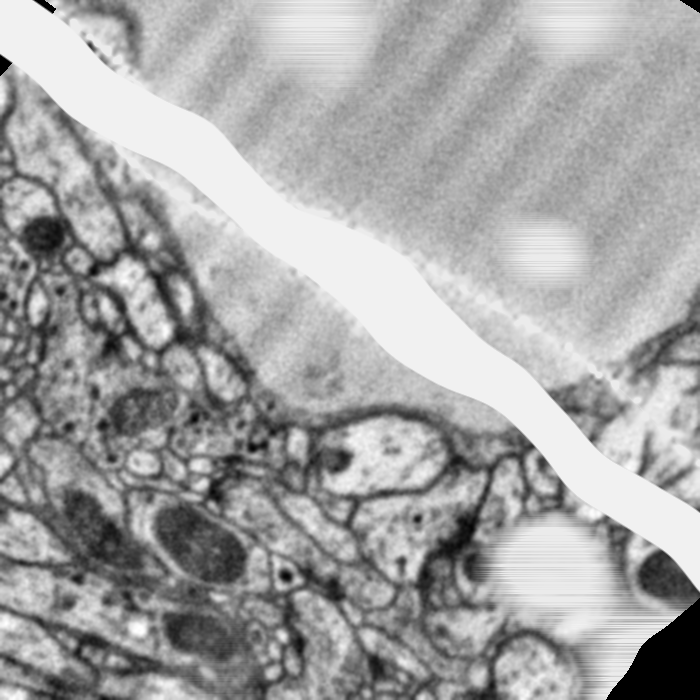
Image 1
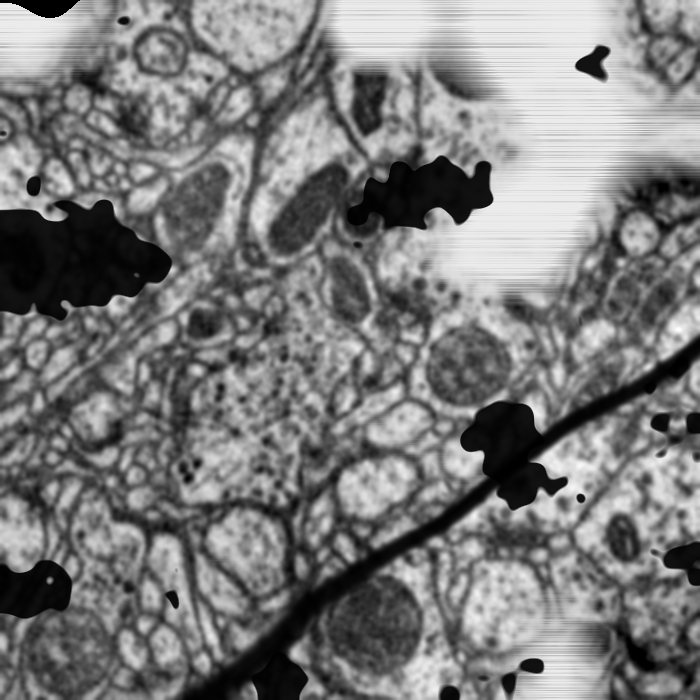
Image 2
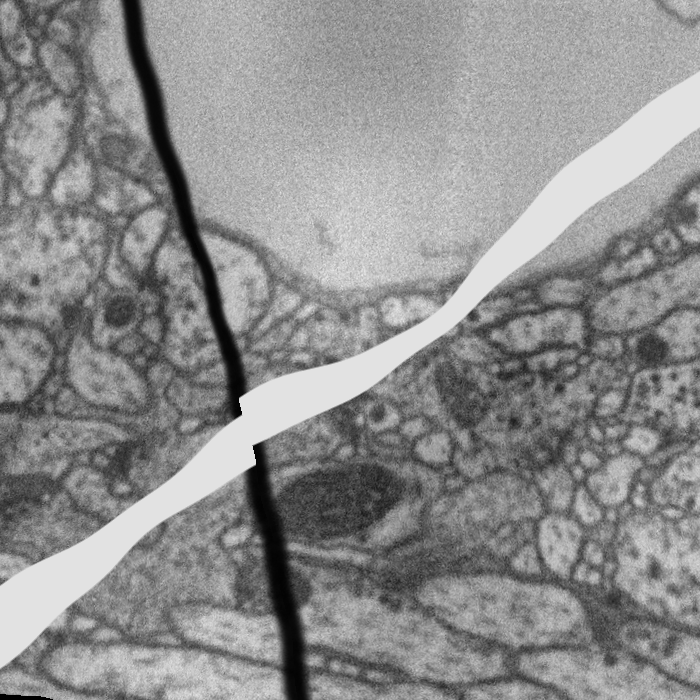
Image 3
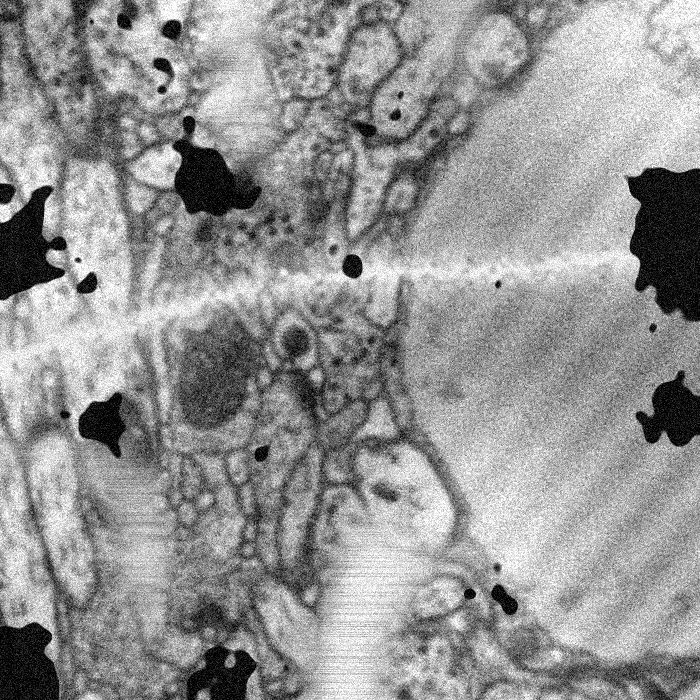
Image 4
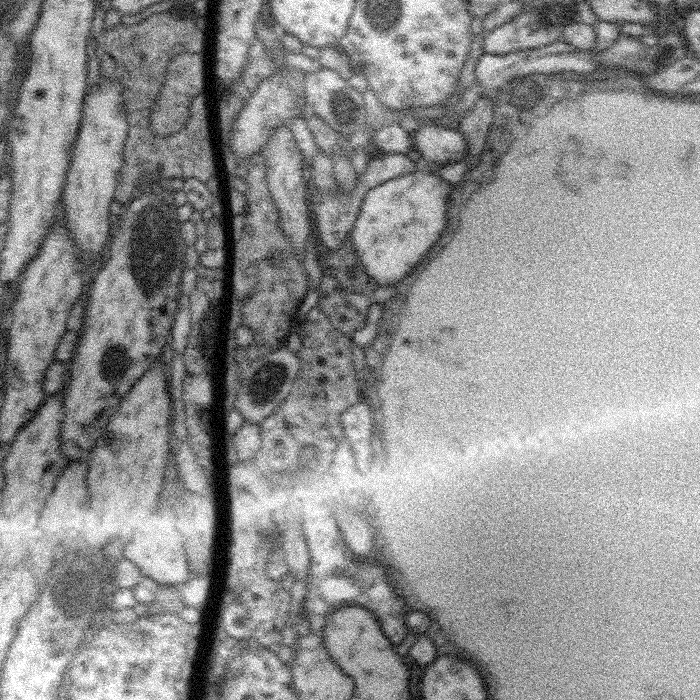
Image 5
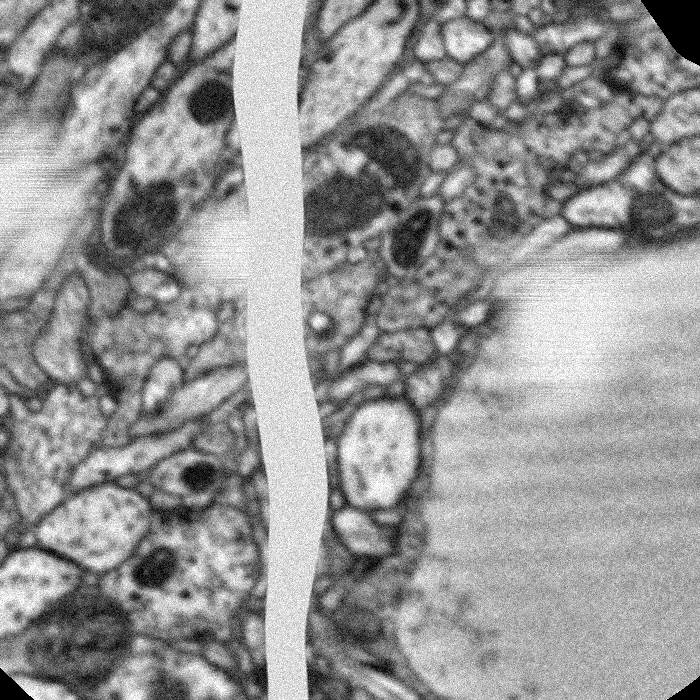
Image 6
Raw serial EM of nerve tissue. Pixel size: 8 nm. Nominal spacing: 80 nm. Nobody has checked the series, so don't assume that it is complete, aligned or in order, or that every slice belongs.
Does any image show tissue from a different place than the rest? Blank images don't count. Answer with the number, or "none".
2

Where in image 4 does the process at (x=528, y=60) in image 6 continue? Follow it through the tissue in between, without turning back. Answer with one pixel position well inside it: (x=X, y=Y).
(x=199, y=140)

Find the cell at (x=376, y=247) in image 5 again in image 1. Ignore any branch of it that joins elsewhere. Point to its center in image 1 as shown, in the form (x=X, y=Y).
(x=383, y=451)

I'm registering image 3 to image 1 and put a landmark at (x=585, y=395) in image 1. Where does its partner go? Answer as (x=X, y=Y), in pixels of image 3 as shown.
(x=140, y=164)

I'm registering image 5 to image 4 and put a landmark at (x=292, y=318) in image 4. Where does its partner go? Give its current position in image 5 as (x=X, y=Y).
(x=264, y=404)

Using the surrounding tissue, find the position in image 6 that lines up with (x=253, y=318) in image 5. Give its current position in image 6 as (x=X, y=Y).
(x=351, y=269)

